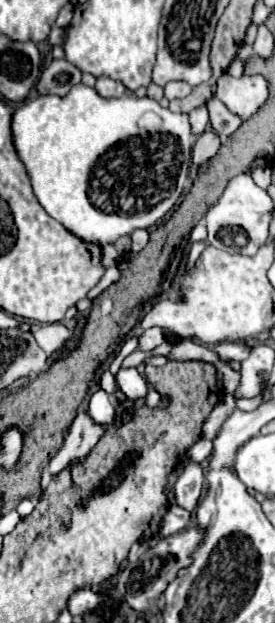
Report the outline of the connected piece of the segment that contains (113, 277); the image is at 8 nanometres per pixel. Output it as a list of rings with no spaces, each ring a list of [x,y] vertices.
[[[116,266],[108,268],[98,284],[89,291],[87,297],[91,300],[95,299],[102,291],[116,283],[120,278],[120,275],[120,271]]]

